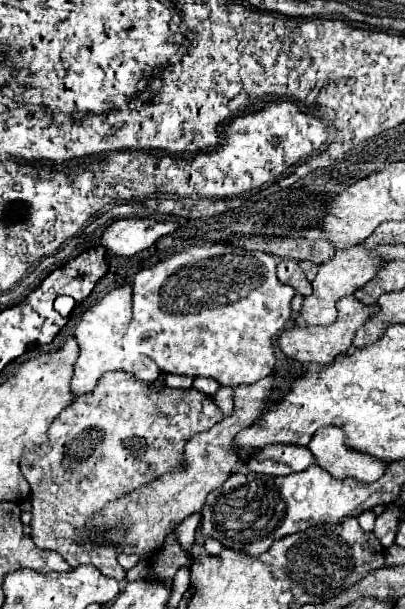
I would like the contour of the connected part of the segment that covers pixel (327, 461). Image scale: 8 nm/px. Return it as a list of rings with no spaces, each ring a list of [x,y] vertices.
[[[336,425],[318,429],[308,449],[314,455],[316,465],[334,477],[352,477],[360,483],[372,483],[380,479],[386,469],[386,463],[374,463],[374,457],[348,449],[344,431],[336,429]]]

